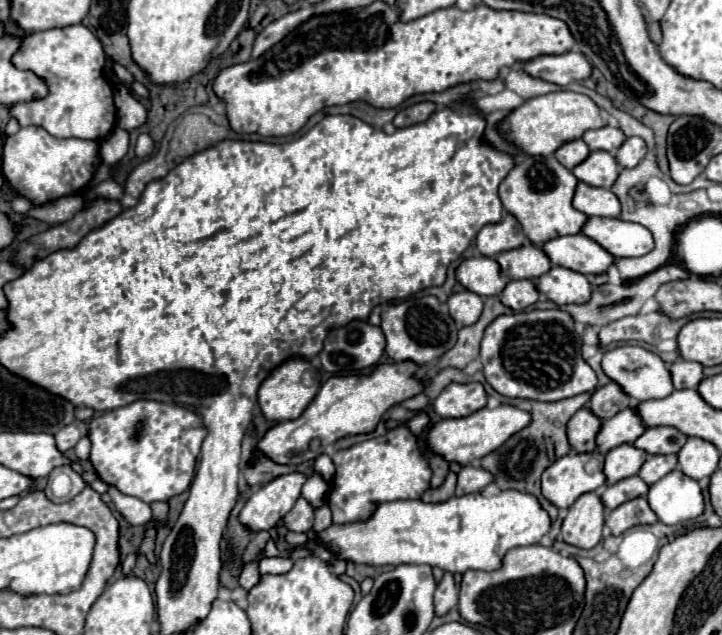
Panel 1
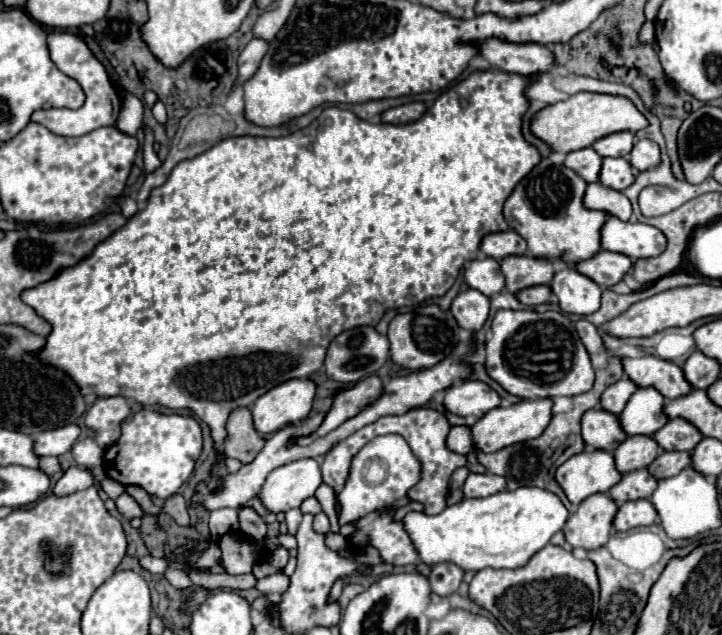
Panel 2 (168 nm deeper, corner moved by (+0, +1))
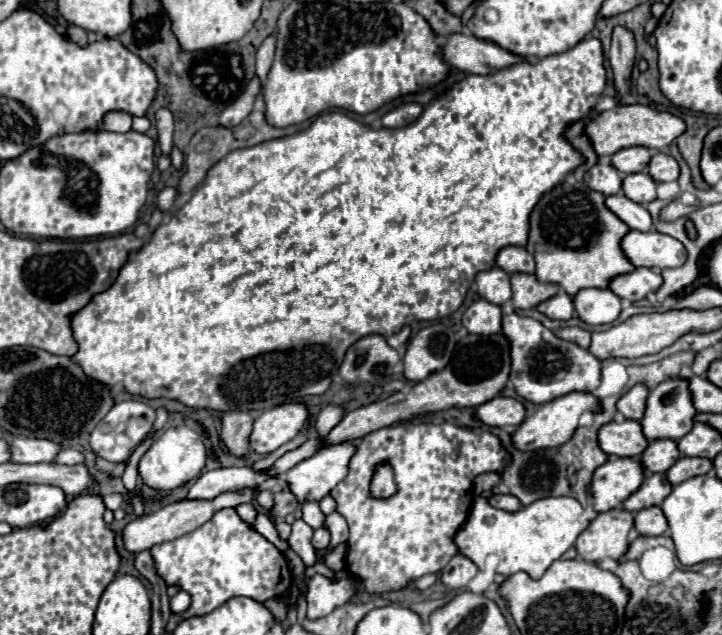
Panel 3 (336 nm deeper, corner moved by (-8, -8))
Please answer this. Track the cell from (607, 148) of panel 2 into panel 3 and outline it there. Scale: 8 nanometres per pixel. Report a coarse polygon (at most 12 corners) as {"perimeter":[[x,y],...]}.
{"perimeter":[[632,146],[612,156],[612,166],[622,174],[648,168],[652,152]]}

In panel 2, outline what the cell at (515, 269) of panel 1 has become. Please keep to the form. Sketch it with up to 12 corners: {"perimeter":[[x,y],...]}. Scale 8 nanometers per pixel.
{"perimeter":[[540,257],[502,259],[506,289],[516,293],[546,285],[554,263]]}

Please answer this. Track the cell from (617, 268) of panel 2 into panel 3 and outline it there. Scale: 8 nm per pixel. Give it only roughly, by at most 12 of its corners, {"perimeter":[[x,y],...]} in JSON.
{"perimeter":[[636,268],[614,278],[610,290],[638,302],[660,286],[660,272]]}

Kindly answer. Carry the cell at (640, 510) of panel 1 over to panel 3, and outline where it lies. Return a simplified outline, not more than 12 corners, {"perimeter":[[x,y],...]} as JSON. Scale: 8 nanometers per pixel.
{"perimeter":[[652,506],[634,514],[642,536],[662,536],[668,522],[662,508]]}

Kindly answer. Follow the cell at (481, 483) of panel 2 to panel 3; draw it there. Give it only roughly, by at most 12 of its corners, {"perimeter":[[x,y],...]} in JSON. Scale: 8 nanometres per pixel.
{"perimeter":[[496,494],[490,498],[494,508],[516,512],[522,508],[512,494]]}

